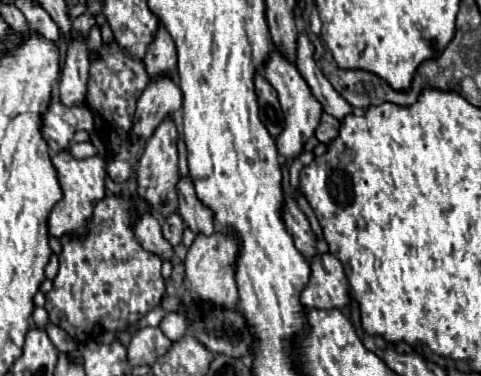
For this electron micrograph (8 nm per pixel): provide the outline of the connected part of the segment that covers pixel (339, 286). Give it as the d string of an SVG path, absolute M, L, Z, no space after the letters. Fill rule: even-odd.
M330 252L310 258L310 280L300 294L308 308L346 308L350 298L348 278L342 264Z

